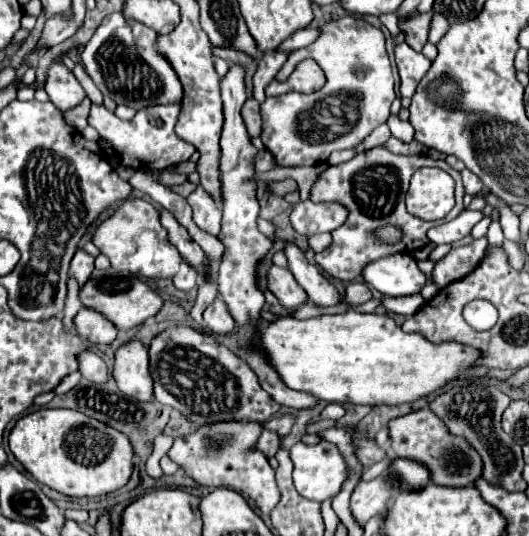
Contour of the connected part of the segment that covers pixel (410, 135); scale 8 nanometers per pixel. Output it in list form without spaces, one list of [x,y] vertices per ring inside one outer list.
[[[392,114],[388,120],[386,120],[386,124],[388,124],[388,128],[392,130],[392,136],[396,136],[398,140],[402,140],[402,142],[412,142],[414,140],[414,128],[412,128],[412,124],[406,120],[400,120],[396,114]]]

